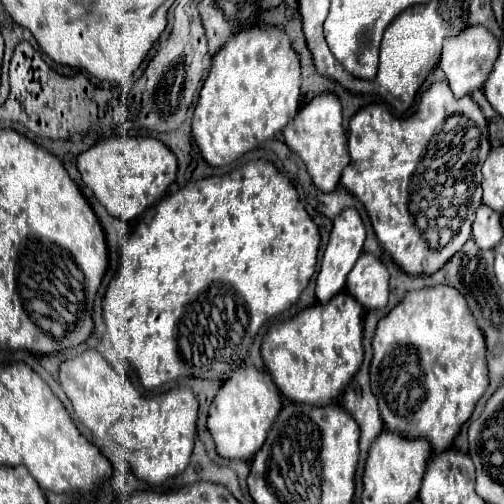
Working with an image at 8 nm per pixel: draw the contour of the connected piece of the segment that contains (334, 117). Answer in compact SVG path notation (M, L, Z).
M330 92L314 96L306 106L300 108L296 118L292 120L292 126L288 124L282 134L286 146L304 160L314 186L322 192L332 192L340 182L340 174L344 166L350 162L346 150L346 132L342 128L340 100Z

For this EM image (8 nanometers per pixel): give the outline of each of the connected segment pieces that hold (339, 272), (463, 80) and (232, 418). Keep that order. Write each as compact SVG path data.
M354 208L342 210L334 218L330 240L328 240L328 246L326 246L324 256L320 260L320 272L318 272L318 278L316 278L316 298L318 298L318 302L328 302L332 296L336 296L336 292L340 292L344 288L348 272L352 270L358 256L362 254L362 244L364 244L364 224L360 220L360 214Z
M466 26L458 36L444 42L444 50L440 56L440 68L446 74L446 80L454 96L460 98L484 86L496 58L498 58L498 40L484 26Z
M254 366L236 368L236 372L232 372L232 376L220 386L216 398L210 404L208 430L214 438L218 454L224 458L252 460L252 456L264 444L280 408L282 404L278 400L278 390L264 370Z

